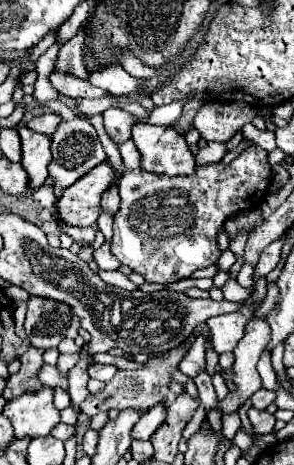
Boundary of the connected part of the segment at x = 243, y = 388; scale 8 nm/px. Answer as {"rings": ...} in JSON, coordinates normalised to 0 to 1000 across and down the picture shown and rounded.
{"rings":[[[895,684],[881,688],[847,688],[833,701],[833,723],[813,731],[799,748],[799,826],[806,826],[806,847],[779,843],[779,852],[752,865],[752,886],[793,886],[813,882],[827,865],[854,856],[888,834],[888,813],[874,804],[874,778],[888,757],[901,753],[915,735],[915,701]]]}

